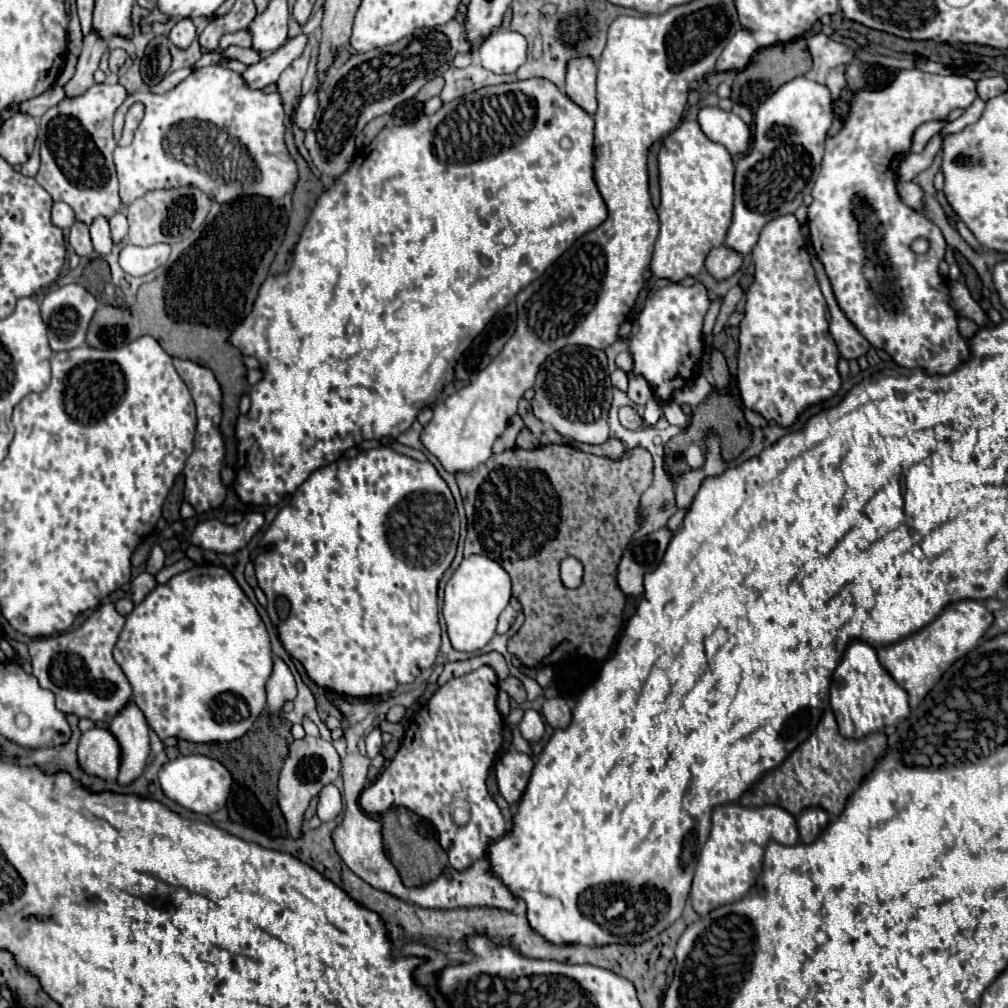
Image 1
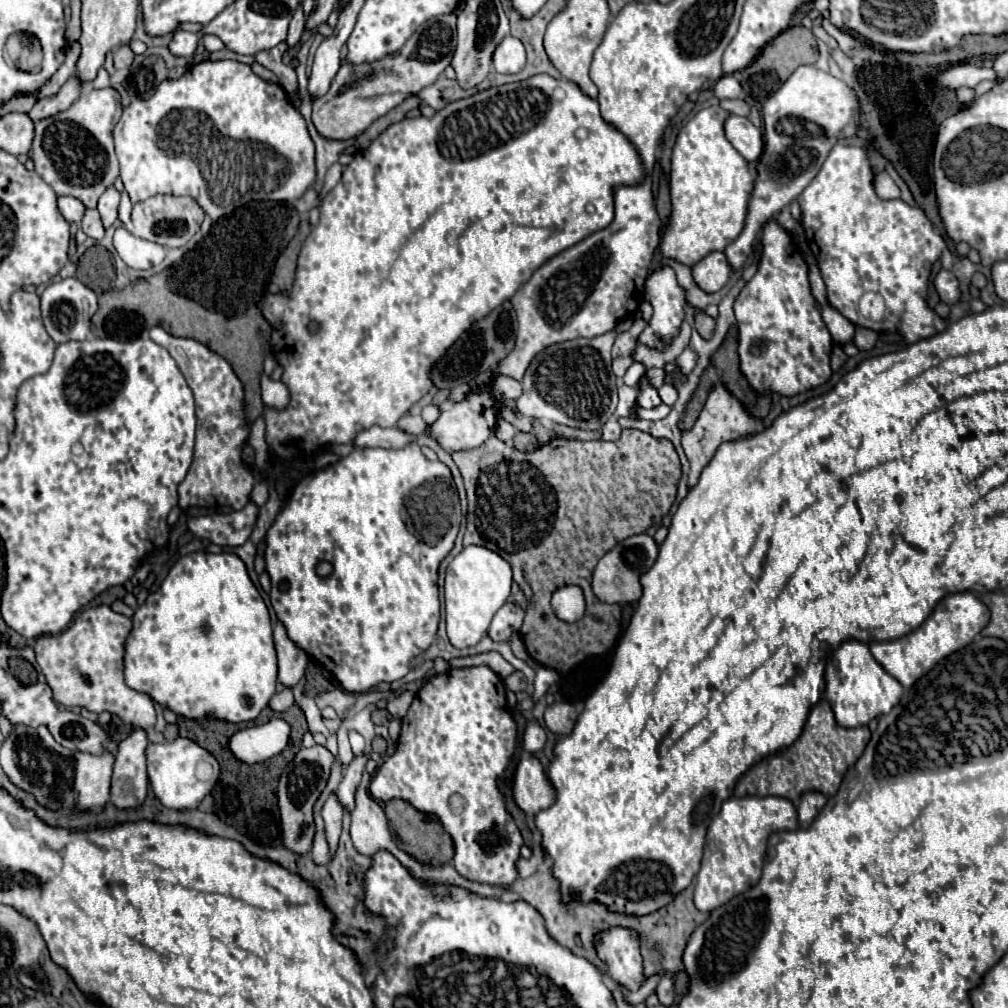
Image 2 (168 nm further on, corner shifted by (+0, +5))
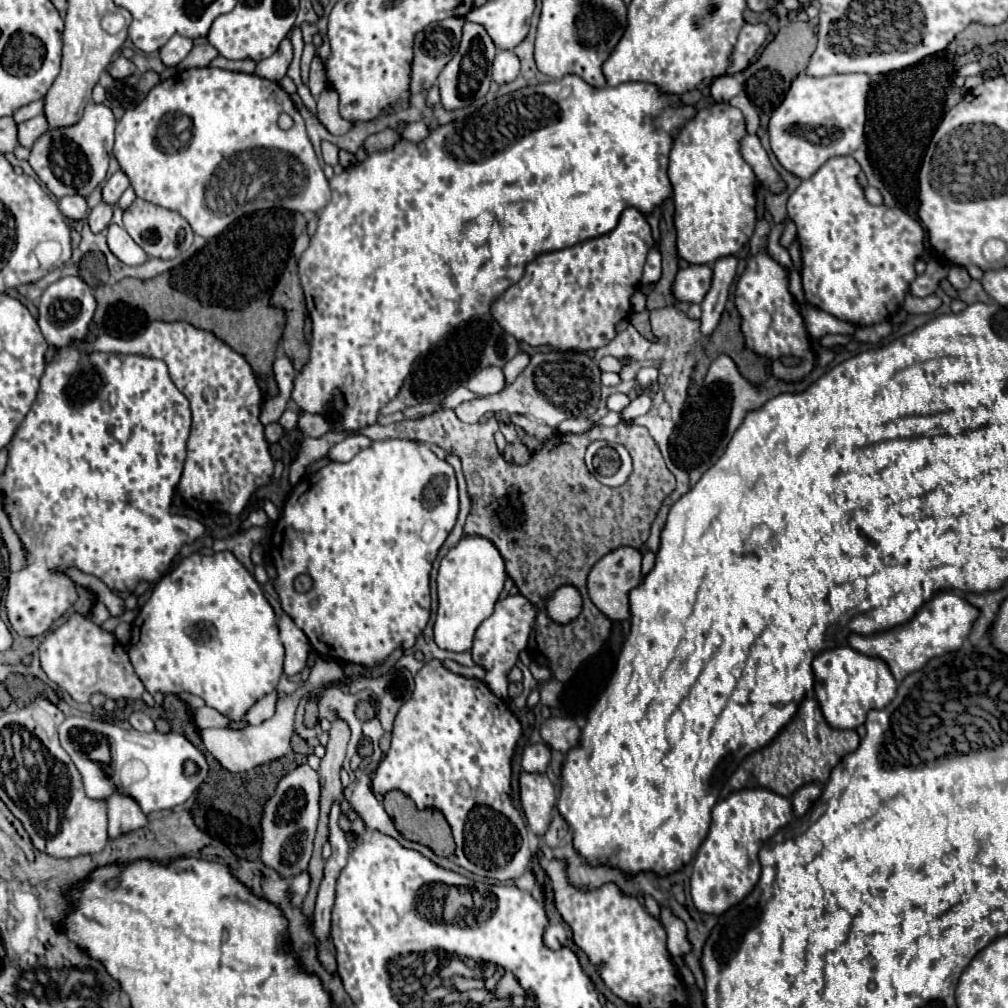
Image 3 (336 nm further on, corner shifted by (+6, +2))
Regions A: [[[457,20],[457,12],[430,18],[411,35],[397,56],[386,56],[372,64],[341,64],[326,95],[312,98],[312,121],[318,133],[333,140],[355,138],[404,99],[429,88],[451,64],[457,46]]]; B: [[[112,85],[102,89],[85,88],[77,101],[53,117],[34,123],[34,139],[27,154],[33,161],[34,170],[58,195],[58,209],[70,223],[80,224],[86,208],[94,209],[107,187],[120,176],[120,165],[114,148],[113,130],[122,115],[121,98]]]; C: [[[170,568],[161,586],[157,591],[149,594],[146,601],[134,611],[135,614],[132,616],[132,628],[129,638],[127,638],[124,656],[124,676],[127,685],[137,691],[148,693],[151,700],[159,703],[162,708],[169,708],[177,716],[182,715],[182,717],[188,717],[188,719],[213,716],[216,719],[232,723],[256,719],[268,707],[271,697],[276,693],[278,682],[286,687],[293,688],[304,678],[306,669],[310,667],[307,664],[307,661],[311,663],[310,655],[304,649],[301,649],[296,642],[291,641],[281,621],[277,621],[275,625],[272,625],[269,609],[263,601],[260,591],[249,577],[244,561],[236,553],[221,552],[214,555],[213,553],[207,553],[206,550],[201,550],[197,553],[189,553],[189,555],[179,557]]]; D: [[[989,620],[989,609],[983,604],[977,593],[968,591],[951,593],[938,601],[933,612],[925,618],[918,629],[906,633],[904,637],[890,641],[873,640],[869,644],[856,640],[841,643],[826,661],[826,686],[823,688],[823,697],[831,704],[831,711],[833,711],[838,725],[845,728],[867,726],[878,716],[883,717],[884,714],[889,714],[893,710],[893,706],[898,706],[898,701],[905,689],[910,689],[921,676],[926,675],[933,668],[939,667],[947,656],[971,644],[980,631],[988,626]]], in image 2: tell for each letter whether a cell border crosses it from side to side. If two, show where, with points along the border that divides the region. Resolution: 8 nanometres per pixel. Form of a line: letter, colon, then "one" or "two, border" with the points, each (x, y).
A: one
B: two, border (58, 196), (75, 196), (82, 202), (85, 208)
C: two, border (272, 625), (273, 642), (277, 657), (278, 681)
D: two, border (868, 644), (867, 646), (872, 656), (905, 688)

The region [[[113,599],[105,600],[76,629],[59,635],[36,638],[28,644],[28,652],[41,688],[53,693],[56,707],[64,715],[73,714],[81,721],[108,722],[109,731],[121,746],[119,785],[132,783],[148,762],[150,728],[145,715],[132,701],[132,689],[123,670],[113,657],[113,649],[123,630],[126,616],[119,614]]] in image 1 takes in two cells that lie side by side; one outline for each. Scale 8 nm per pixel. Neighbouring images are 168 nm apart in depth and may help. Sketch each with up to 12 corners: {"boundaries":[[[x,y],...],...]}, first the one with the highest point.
{"boundaries":[[[105,600],[76,629],[32,637],[32,674],[64,715],[110,723],[132,701]],[[133,701],[109,731],[121,746],[117,781],[126,785],[148,762],[150,728]]]}

